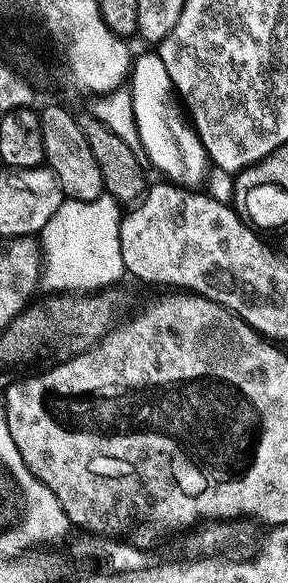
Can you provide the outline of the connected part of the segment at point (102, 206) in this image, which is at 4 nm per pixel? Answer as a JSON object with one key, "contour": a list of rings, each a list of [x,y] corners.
{"contour":[[[105,194],[91,203],[64,200],[39,237],[43,256],[42,286],[50,292],[100,292],[126,276],[123,263],[120,202]]]}

